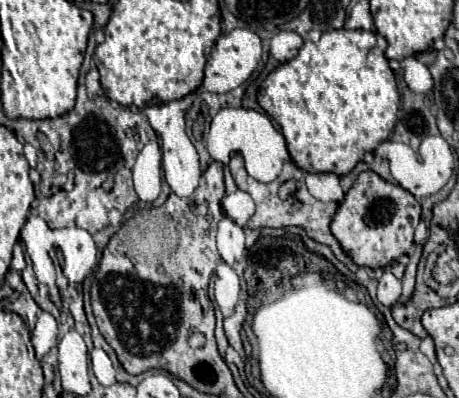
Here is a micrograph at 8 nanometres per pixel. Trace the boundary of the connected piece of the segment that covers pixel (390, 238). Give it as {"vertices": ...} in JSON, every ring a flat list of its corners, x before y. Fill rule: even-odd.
{"vertices":[[362,172,346,198,338,204,336,216,332,218,330,230,340,242,342,250,352,258,356,266,366,268,386,268,408,252,414,242,414,228,420,222,418,200,404,190,400,184,390,184,382,180,376,172],[392,214,392,220,390,220]]}

